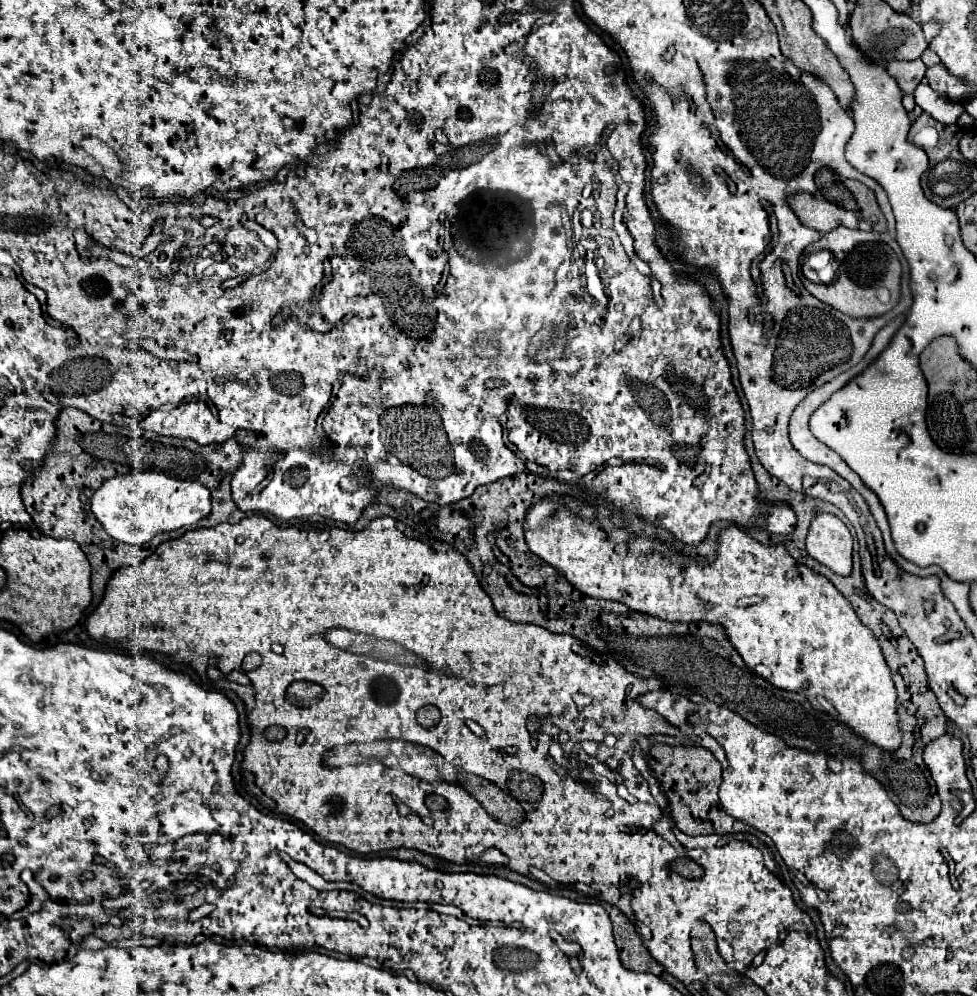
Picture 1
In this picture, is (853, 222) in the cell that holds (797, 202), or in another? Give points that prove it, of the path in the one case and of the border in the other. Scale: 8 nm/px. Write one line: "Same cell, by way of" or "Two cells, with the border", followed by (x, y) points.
Same cell, by way of (825, 205)

